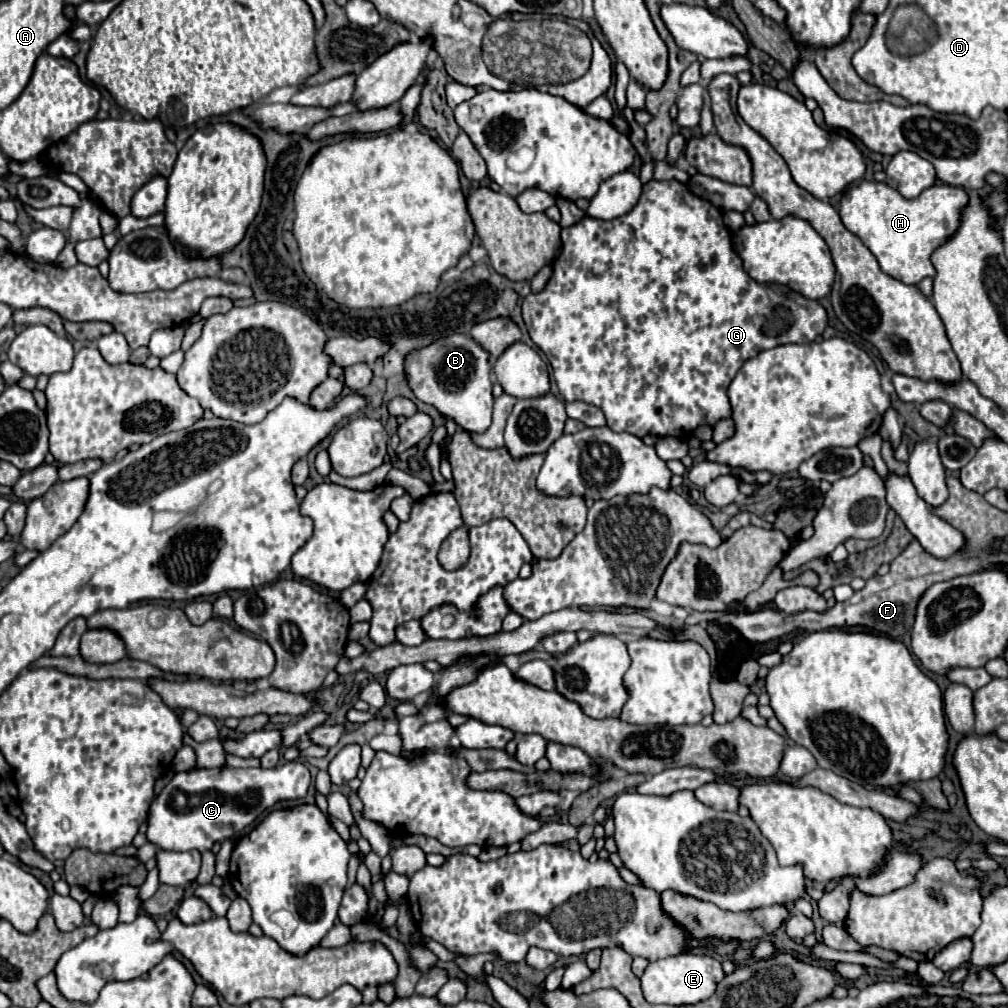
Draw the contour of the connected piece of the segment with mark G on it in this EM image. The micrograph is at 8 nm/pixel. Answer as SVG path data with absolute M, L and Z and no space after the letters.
M651 179L647 185L643 185L643 193L637 205L629 213L611 221L583 217L577 225L563 229L561 239L563 239L563 251L553 263L551 279L547 281L541 293L529 293L523 299L523 305L521 305L523 321L527 325L531 341L547 355L553 367L553 377L555 377L561 397L565 401L583 401L583 403L599 407L605 413L607 427L613 431L627 431L639 439L643 439L645 435L657 435L657 437L671 435L679 439L689 439L691 433L699 425L713 427L717 421L733 415L731 403L727 397L727 387L747 359L755 357L757 353L765 349L773 349L777 345L811 343L817 335L823 333L827 325L827 313L817 301L807 301L805 297L793 291L777 293L769 285L759 285L751 277L747 277L743 263L739 261L739 255L731 247L731 233L723 223L721 211L713 207L709 201L693 195L679 181Z

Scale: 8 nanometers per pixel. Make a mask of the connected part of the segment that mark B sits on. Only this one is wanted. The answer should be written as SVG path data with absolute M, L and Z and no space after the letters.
M451 335L431 343L425 349L407 355L407 381L413 393L435 405L443 415L455 419L455 423L469 433L483 433L491 425L493 395L491 395L491 359L469 335Z

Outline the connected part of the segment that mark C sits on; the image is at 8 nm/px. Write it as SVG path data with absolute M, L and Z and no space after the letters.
M289 761L273 769L191 769L177 773L151 803L147 839L169 851L207 851L215 843L233 839L249 829L261 815L281 801L297 801L311 787L309 769L301 761Z

